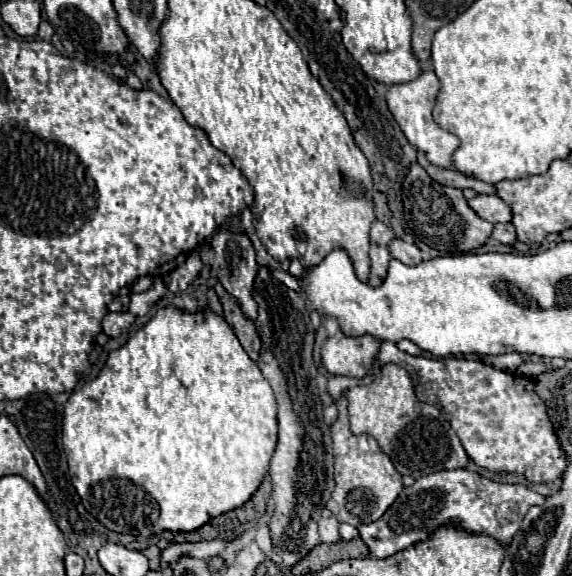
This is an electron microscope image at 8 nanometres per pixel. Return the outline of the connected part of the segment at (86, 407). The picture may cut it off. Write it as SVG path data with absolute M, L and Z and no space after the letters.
M176 306L160 308L156 316L138 330L136 336L132 336L122 348L112 350L108 354L108 360L100 370L100 374L94 380L88 380L80 390L74 390L70 394L68 402L64 404L64 422L62 422L62 444L68 458L70 480L78 490L78 496L82 498L86 510L94 514L108 530L114 530L118 534L134 532L146 538L152 534L162 534L164 530L192 532L204 526L210 518L242 506L256 492L264 474L268 472L268 464L278 440L276 434L278 434L278 422L276 422L274 392L270 390L270 384L262 376L258 364L248 358L248 354L240 346L238 338L234 336L226 320L210 310L184 312Z

